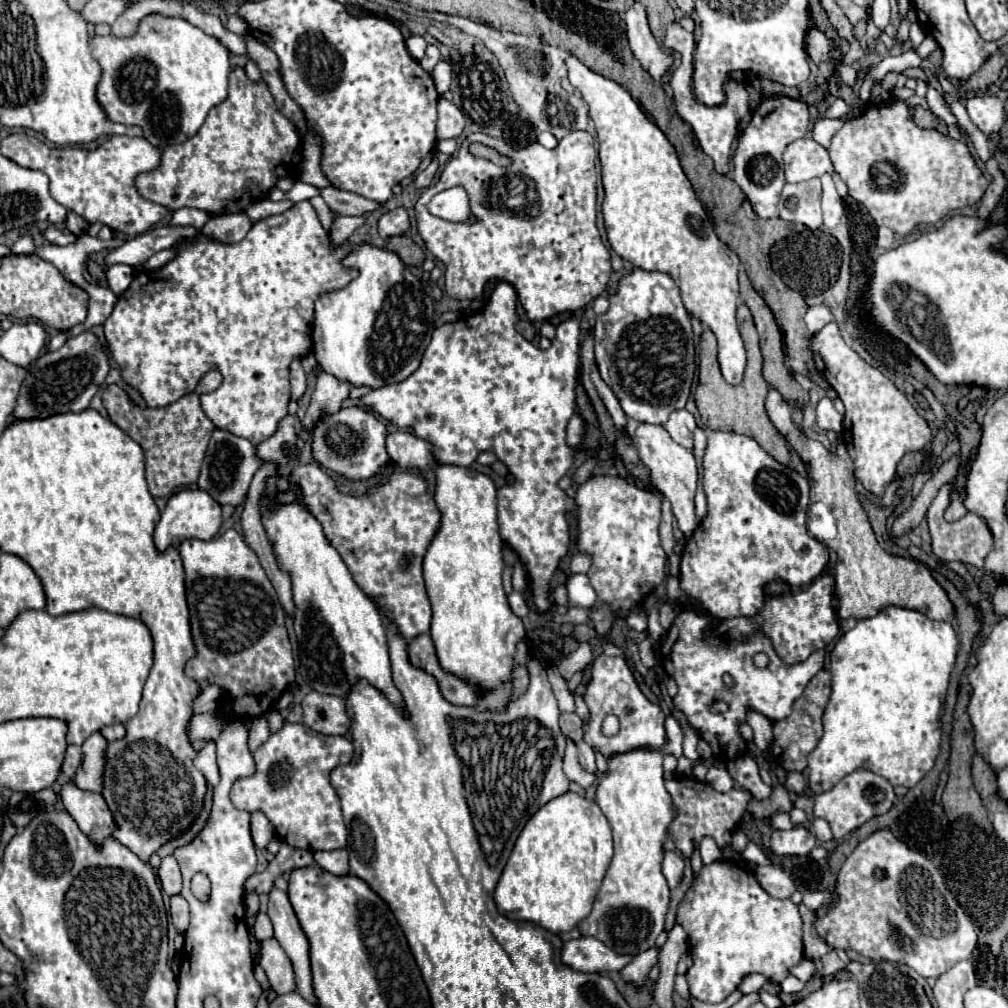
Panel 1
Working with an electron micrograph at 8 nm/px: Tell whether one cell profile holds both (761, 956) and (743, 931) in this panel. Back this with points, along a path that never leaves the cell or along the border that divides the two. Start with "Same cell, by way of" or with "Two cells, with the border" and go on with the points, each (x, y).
Same cell, by way of (762, 944)

